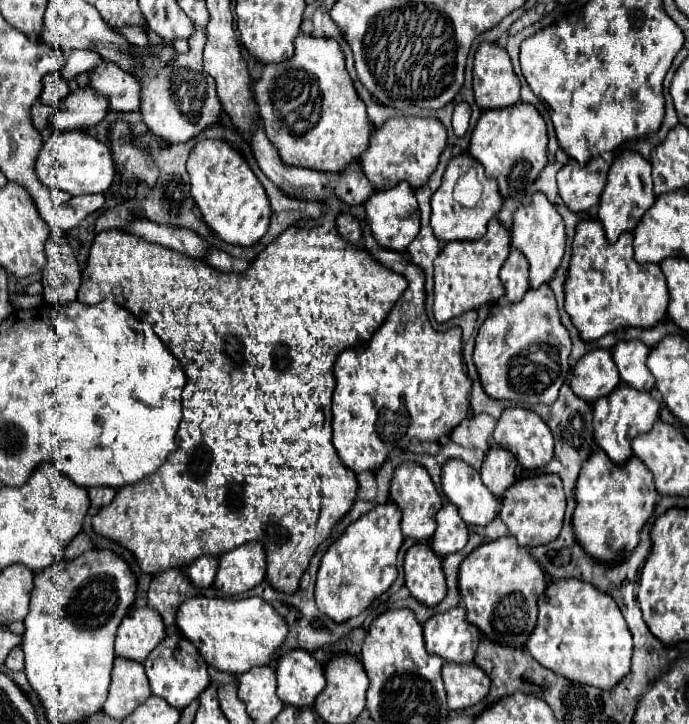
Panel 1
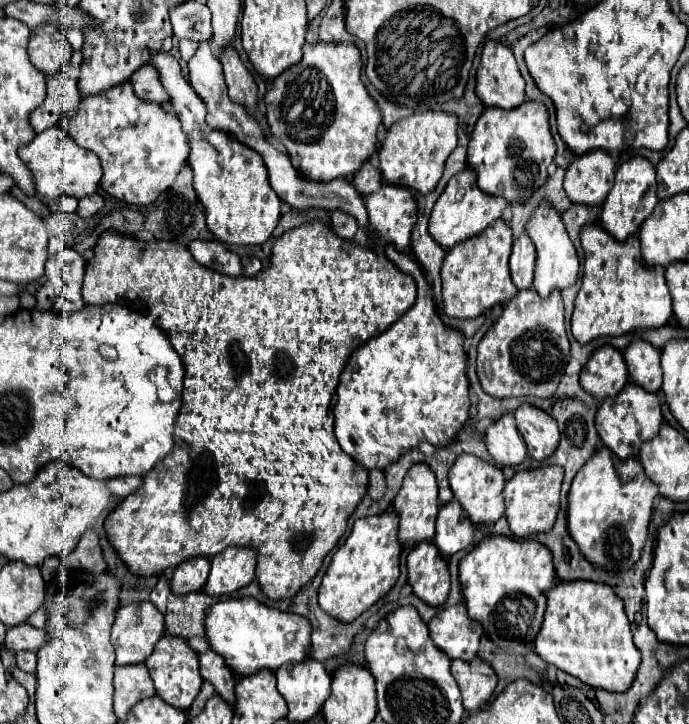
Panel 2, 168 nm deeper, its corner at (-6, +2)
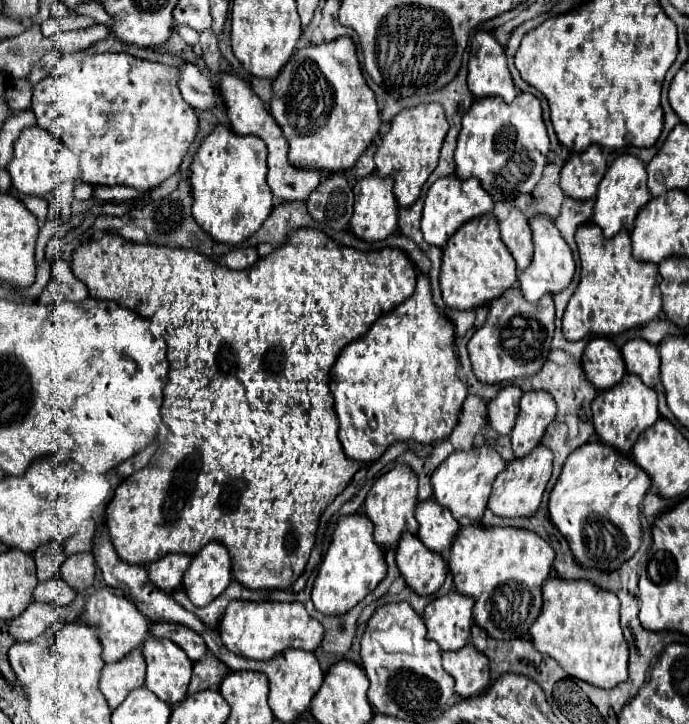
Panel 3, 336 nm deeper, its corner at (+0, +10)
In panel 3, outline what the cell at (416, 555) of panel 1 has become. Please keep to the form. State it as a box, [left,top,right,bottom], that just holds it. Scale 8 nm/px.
[397,534,447,596]

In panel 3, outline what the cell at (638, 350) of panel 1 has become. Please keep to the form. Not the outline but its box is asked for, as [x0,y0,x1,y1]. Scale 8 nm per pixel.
[621,338,659,386]

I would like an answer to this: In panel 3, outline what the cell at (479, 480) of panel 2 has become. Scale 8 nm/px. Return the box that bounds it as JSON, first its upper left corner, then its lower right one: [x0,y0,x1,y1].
[431,448,507,520]

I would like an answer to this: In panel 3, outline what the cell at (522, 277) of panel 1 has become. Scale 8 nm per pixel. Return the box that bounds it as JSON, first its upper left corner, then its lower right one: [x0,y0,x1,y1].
[501,210,533,272]

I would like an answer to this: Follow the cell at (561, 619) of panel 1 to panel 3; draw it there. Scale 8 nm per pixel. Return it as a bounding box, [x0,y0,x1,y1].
[531,578,629,688]

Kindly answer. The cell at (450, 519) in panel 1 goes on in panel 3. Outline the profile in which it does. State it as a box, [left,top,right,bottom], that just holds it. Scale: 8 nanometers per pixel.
[417,498,459,552]

